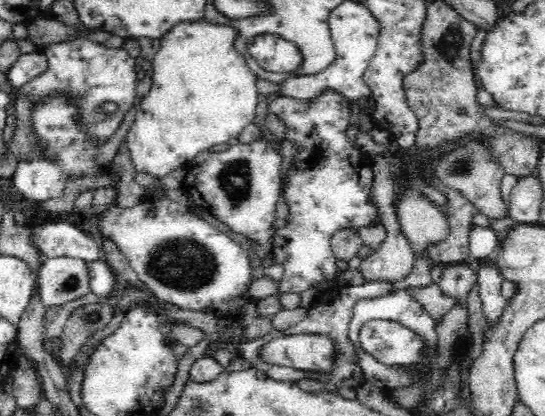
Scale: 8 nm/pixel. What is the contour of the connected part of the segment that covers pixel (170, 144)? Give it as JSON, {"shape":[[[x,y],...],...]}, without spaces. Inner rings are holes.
{"shape":[[[200,18],[199,20],[186,20],[177,23],[173,26],[173,28],[169,29],[169,32],[166,32],[160,38],[160,48],[156,52],[151,63],[147,66],[147,69],[152,75],[151,90],[147,96],[144,96],[141,99],[140,109],[136,112],[135,121],[126,135],[125,143],[130,152],[130,160],[132,161],[137,173],[141,172],[153,174],[160,180],[164,176],[167,176],[170,172],[177,170],[177,168],[190,164],[193,158],[195,158],[197,154],[200,154],[201,151],[209,150],[209,148],[213,148],[215,144],[225,144],[225,142],[229,142],[231,138],[237,139],[243,128],[254,122],[255,106],[257,106],[257,96],[259,96],[256,85],[258,76],[255,75],[255,73],[253,73],[253,71],[249,68],[246,60],[243,58],[243,55],[235,49],[234,42],[237,33],[237,30],[231,28],[230,26],[209,23],[209,21],[204,18]]]}

